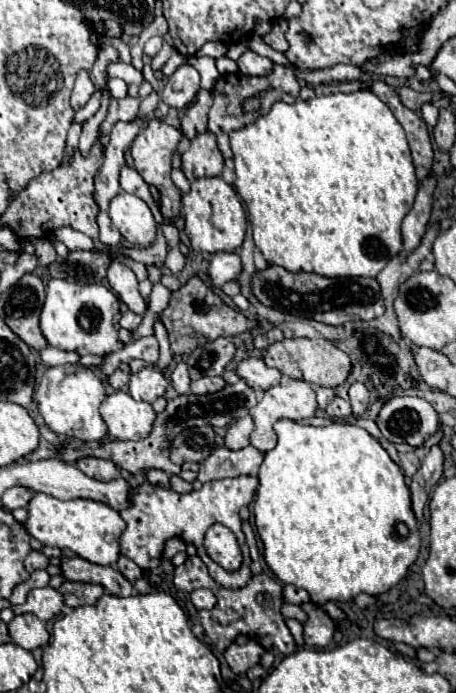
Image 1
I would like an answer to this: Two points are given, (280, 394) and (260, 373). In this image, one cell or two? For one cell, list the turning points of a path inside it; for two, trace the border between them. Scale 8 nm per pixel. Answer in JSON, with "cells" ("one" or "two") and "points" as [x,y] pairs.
{"cells":"two","points":[[259,393],[262,393],[263,391],[266,391],[267,389],[270,389],[271,387],[280,384]]}

